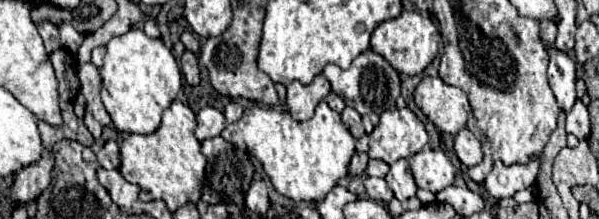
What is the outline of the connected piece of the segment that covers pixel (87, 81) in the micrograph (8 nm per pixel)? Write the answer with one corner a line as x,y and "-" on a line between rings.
80,63
76,67
76,75
80,81
80,93
86,97
86,111
94,115
100,125
110,125
110,115
106,113
100,101
100,71
94,63

